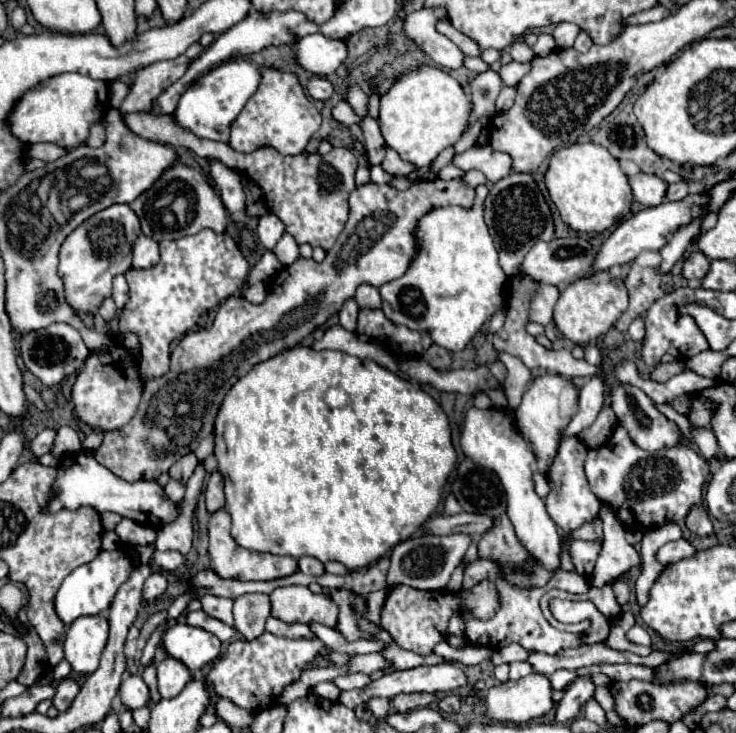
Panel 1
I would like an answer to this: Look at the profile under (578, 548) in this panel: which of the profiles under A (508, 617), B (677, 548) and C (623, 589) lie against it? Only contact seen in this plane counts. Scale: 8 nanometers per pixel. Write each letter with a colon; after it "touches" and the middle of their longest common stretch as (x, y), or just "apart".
A: touches (581, 575)
B: apart
C: apart

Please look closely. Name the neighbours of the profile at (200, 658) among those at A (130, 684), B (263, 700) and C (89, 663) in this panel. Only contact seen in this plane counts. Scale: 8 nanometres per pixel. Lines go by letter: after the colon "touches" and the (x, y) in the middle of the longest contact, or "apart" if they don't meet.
A: apart
B: touches (218, 658)
C: apart

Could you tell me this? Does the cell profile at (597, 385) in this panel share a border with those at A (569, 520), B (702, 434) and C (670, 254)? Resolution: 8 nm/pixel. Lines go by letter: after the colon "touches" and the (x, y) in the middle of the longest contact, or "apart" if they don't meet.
A: touches (571, 435)
B: apart
C: apart

